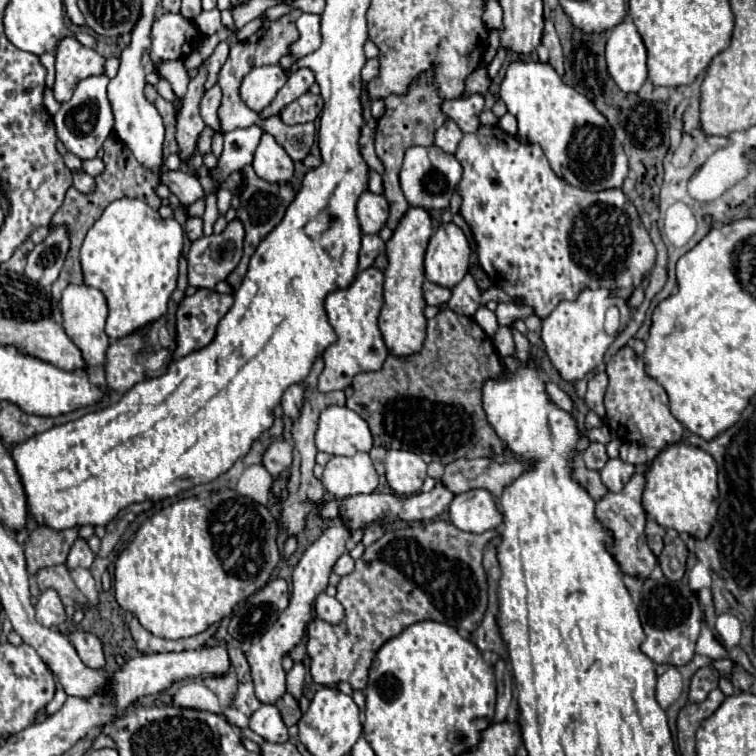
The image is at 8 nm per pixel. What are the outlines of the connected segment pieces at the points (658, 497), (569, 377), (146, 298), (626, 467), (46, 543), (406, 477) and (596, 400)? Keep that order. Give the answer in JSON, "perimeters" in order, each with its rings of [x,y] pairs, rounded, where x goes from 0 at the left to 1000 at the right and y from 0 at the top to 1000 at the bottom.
{"perimeters":[[[[885,589],[856,620],[851,671],[874,697],[893,700],[896,705],[911,705],[919,713],[933,713],[948,684],[948,671],[943,668],[948,655],[946,607],[917,589]]],[[[774,382],[763,398],[742,398],[731,414],[718,422],[718,435],[716,435],[716,451],[721,456],[721,467],[729,478],[729,483],[739,491],[739,496],[747,504],[766,504],[771,501],[779,491],[784,491],[790,483],[798,480],[798,470],[811,454],[811,443],[803,443],[798,435],[800,414],[806,406],[819,409],[819,422],[821,422],[821,435],[829,433],[835,422],[835,411],[829,409],[829,398],[819,393],[806,393],[803,382]]],[[[173,261],[142,271],[136,284],[115,306],[104,345],[110,374],[131,382],[144,406],[139,440],[157,448],[221,414],[221,401],[234,380],[234,348],[242,332],[242,300],[231,290],[216,290],[194,269]]],[[[806,607],[792,626],[795,626],[798,642],[800,642],[806,649],[816,652],[816,649],[821,649],[824,642],[837,631],[840,615],[827,612],[827,610],[821,610],[821,607]]],[[[49,694],[33,716],[33,737],[38,758],[49,758],[54,750],[81,747],[89,739],[89,731],[102,713],[104,700],[86,700],[86,705],[70,705],[60,694]]],[[[533,594],[512,595],[509,620],[515,644],[525,655],[544,655],[557,649],[557,642],[565,631],[565,612],[554,602]]],[[[790,493],[776,512],[776,522],[774,522],[774,533],[782,544],[787,544],[792,552],[800,552],[800,538],[798,538],[798,525],[800,525],[800,515],[803,515],[803,496],[800,493]]]]}

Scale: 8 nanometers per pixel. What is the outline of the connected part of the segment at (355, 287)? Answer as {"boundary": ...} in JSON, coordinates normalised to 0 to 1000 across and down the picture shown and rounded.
{"boundary":[[[496,353],[478,358],[462,382],[448,382],[433,390],[430,411],[438,433],[446,440],[446,454],[427,467],[430,488],[422,496],[422,515],[427,520],[456,515],[464,509],[464,501],[472,493],[499,491],[507,485],[507,478],[512,472],[512,459],[499,433],[504,403],[507,403],[507,358]]]}

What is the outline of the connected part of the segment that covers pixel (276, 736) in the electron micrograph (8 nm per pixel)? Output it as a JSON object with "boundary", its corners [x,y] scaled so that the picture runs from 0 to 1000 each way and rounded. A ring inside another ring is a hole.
{"boundary":[[[345,933],[335,946],[329,962],[356,983],[377,983],[382,978],[380,962],[364,933]]]}

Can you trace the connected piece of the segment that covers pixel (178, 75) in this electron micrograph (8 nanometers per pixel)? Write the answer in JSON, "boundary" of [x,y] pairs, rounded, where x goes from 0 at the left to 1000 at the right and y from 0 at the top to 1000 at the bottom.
{"boundary":[[[210,81],[210,83],[205,83],[205,94],[213,104],[221,104],[226,110],[226,118],[234,128],[229,134],[231,149],[237,149],[239,134],[245,128],[245,118],[247,118],[247,110],[250,110],[250,99],[247,99],[242,83],[239,81]]]}

